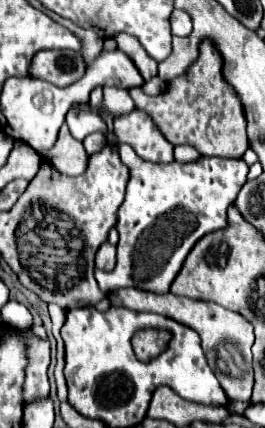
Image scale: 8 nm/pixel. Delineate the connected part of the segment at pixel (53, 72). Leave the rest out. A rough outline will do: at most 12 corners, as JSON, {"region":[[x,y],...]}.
{"region":[[38,51],[30,77],[66,87],[86,73],[78,51]]}

